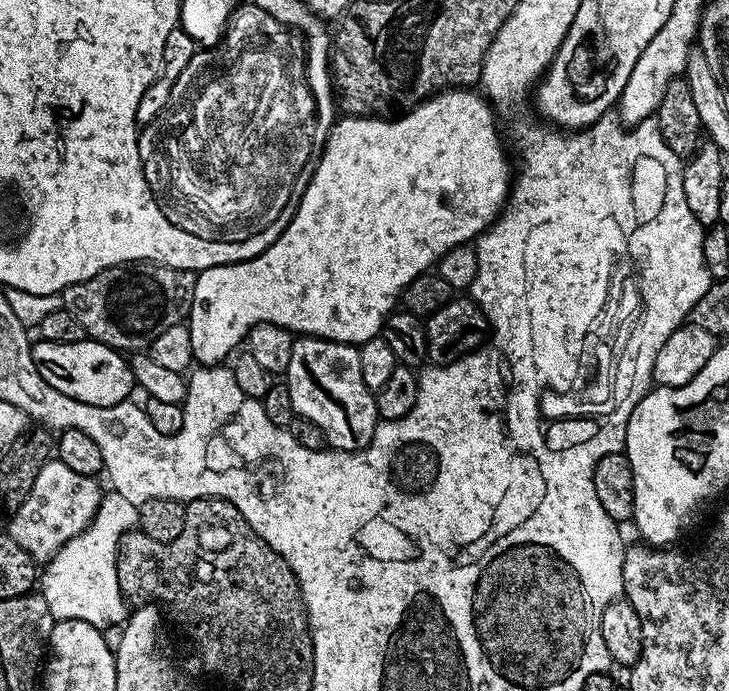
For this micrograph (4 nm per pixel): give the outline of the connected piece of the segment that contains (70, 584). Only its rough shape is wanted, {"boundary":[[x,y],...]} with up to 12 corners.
{"boundary":[[107,491],[87,530],[43,567],[52,618],[101,630],[130,614],[121,538],[139,507]]}

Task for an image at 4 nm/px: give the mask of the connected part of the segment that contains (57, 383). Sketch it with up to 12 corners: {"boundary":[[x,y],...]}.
{"boundary":[[91,338],[37,339],[34,366],[54,390],[105,408],[116,396],[115,348]]}

